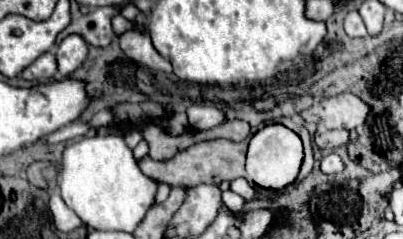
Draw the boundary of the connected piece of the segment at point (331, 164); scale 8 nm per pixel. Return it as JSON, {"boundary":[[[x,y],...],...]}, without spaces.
{"boundary":[[[329,153],[329,155],[325,155],[325,157],[321,159],[321,171],[323,171],[323,173],[339,173],[341,169],[343,169],[343,163],[341,163],[339,155]]]}

